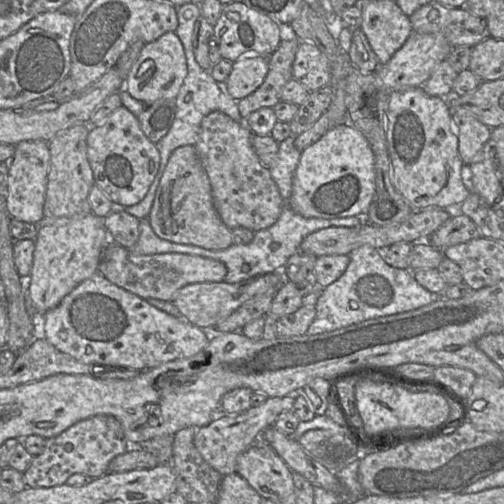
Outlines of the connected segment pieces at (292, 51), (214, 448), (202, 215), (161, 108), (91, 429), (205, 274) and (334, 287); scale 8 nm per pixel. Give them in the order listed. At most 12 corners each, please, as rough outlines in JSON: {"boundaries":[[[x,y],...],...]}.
{"boundaries":[[[298,39],[268,57],[262,85],[238,101],[243,118],[274,108],[293,79]],[[295,395],[268,398],[197,428],[194,445],[222,476]],[[194,145],[172,152],[148,219],[156,235],[234,244]],[[175,99],[143,102],[143,133],[159,142],[176,114]],[[115,417],[46,439],[23,472],[29,488],[99,478],[130,443]],[[108,240],[98,272],[145,300],[224,281],[221,261],[135,255]],[[370,245],[323,288],[307,335],[416,310],[422,287]]]}

